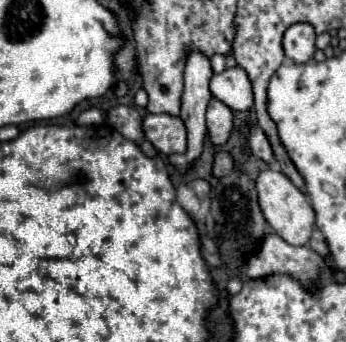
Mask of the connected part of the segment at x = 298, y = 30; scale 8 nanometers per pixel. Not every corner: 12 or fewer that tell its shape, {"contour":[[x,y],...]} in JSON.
{"contour":[[299,22],[283,36],[285,54],[305,64],[315,52],[315,30]]}

